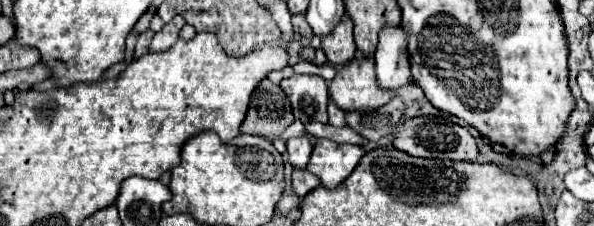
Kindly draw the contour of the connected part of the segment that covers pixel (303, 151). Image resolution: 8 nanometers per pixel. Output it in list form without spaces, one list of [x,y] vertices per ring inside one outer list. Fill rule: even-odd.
[[[303,135],[303,137],[293,137],[287,141],[287,155],[289,155],[289,163],[295,167],[295,169],[305,169],[307,163],[309,163],[309,157],[311,157],[311,151],[313,151],[313,145],[309,143],[309,139]]]

